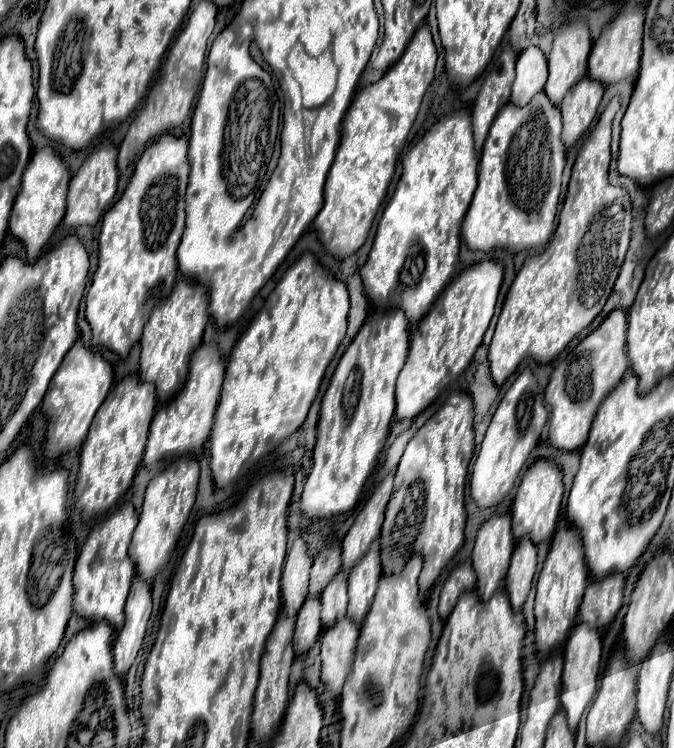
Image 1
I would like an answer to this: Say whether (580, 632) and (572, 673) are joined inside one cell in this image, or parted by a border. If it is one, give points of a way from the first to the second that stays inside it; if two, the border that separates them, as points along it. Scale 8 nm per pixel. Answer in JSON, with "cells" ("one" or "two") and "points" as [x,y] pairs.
{"cells":"one","points":[[581,653]]}

